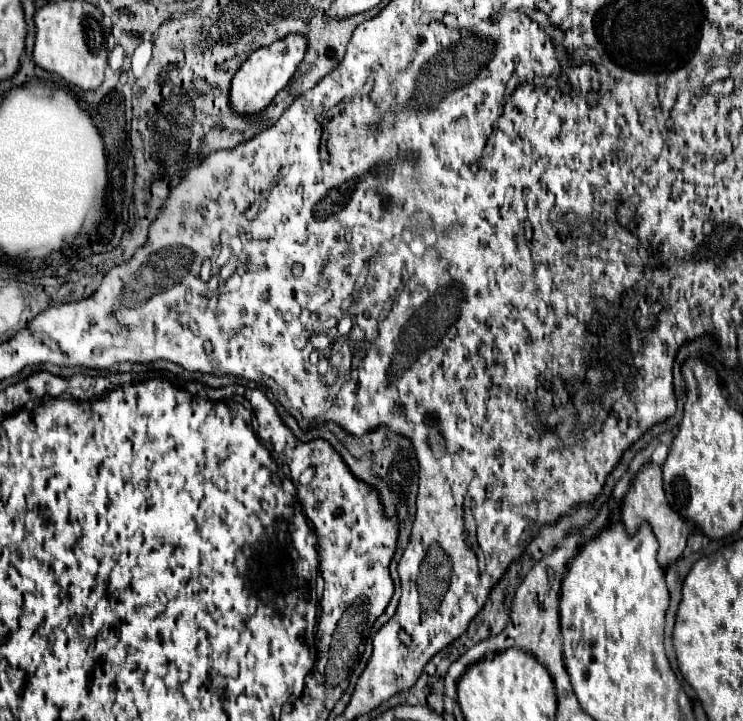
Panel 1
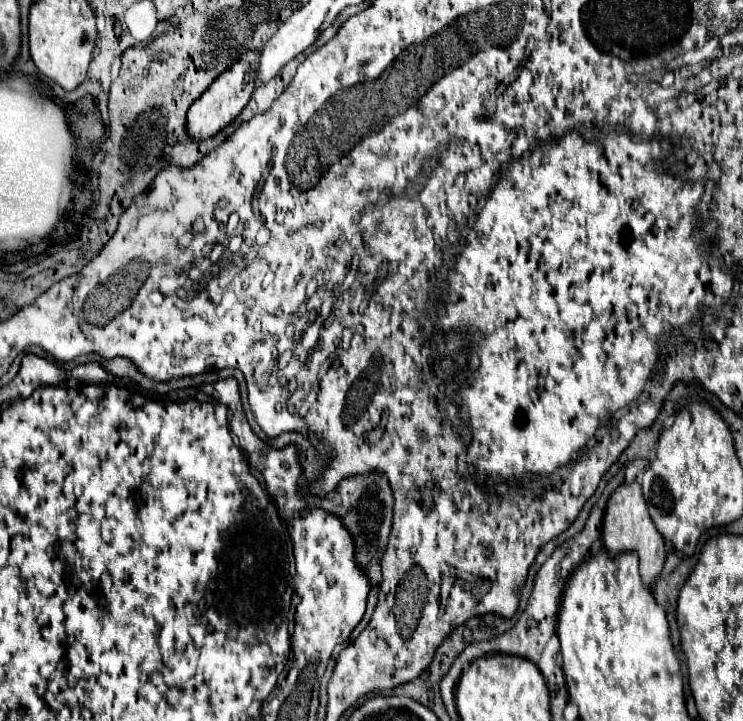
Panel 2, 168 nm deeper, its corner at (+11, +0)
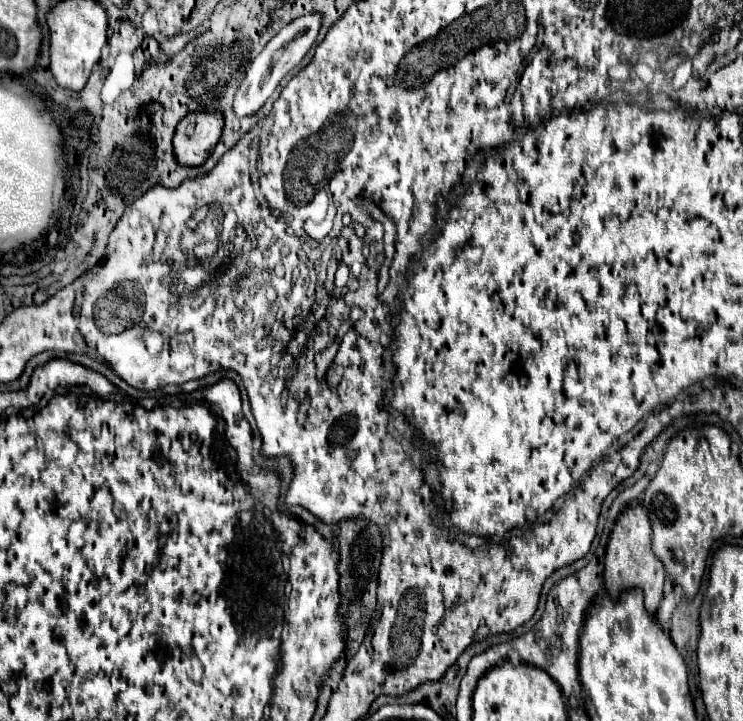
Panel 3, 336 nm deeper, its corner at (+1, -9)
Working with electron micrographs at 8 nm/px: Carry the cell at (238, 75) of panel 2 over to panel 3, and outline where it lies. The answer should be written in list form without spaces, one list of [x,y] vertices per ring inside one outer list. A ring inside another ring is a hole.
[[[192,112],[188,114],[174,134],[174,152],[182,166],[202,166],[224,130],[222,112]]]

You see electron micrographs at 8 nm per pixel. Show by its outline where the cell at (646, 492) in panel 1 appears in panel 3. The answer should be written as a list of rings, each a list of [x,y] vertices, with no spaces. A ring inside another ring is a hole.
[[[628,506],[616,520],[606,556],[604,556],[604,586],[612,598],[618,598],[620,592],[628,588],[642,588],[644,590],[644,606],[650,614],[656,612],[662,600],[662,588],[666,582],[666,568],[652,552],[652,528],[646,510],[638,506]]]

